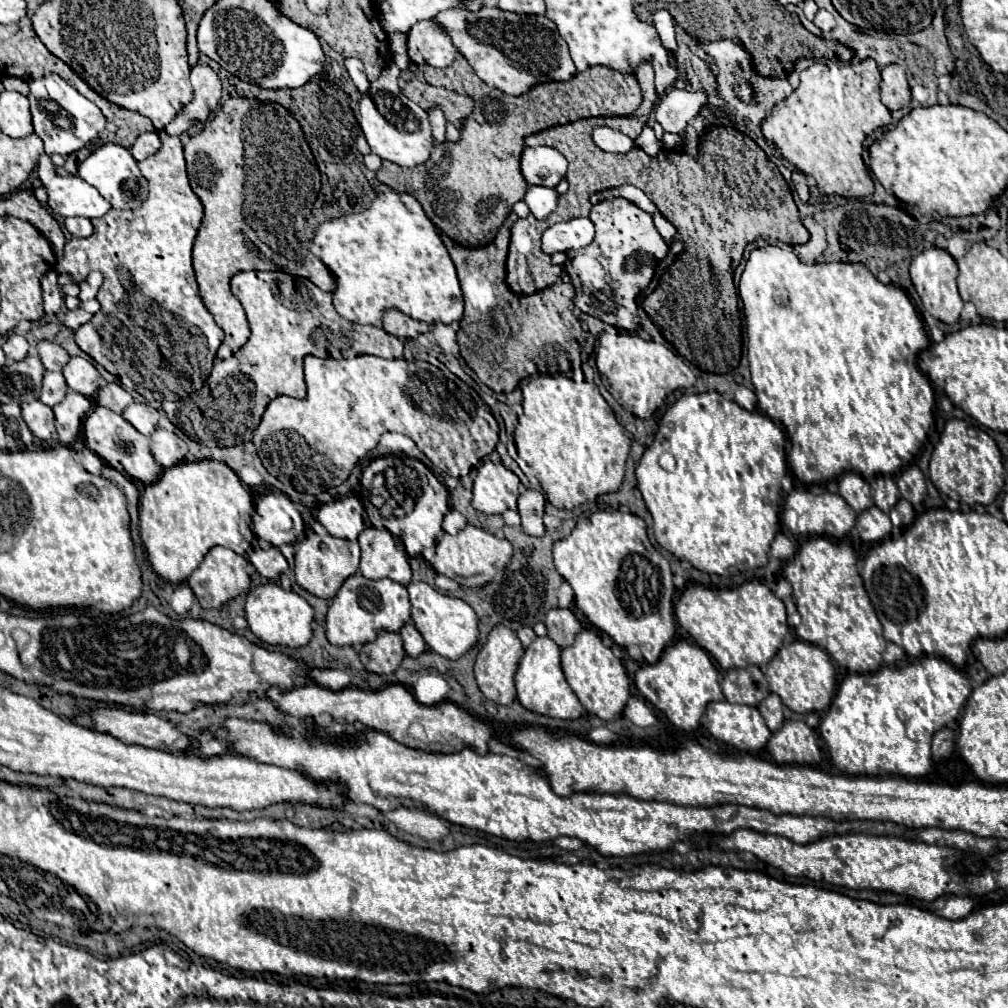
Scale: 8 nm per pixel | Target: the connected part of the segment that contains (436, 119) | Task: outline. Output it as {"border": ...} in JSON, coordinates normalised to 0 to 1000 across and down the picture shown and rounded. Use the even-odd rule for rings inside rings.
{"border":[[[427,105],[425,107],[425,115],[427,115],[427,123],[429,123],[429,135],[433,141],[440,141],[440,133],[442,133],[442,117],[437,105]]]}

